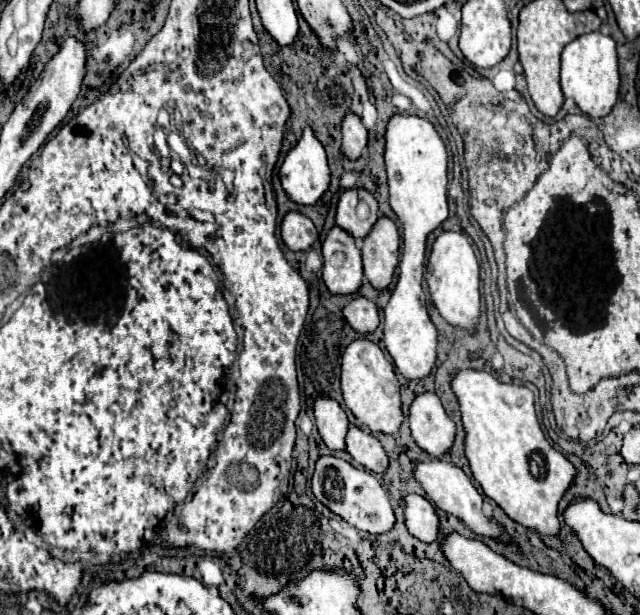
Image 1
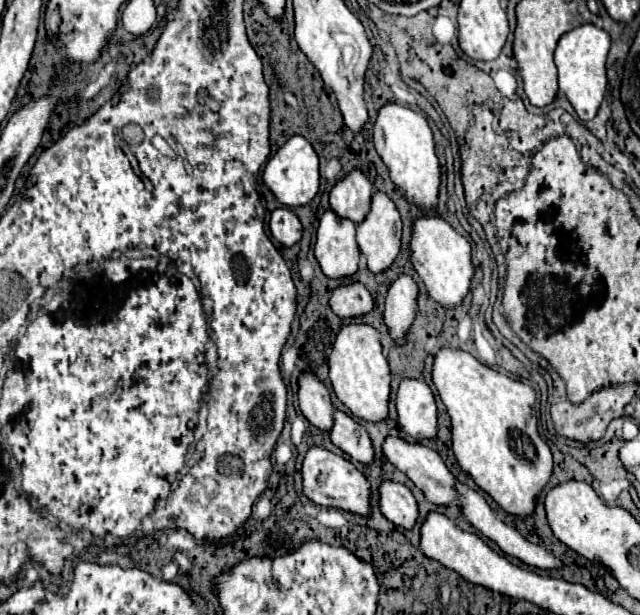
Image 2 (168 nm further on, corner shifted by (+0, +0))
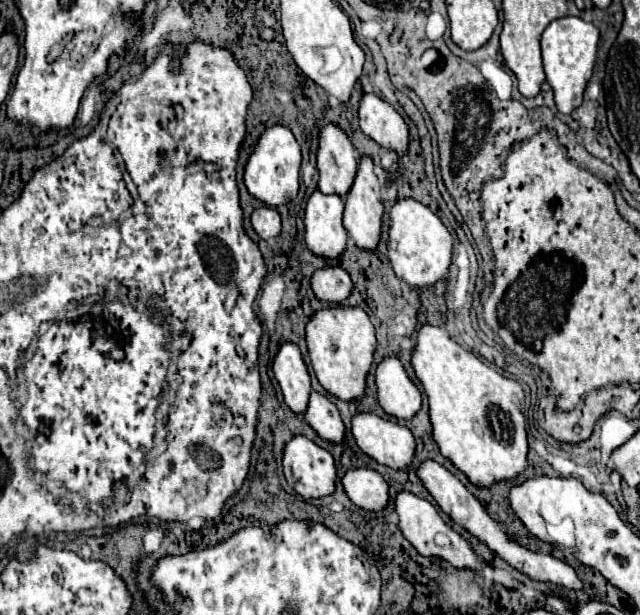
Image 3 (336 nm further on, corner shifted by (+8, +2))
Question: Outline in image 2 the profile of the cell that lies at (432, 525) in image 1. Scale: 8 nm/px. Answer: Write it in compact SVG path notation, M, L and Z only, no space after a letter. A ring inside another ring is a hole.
M384 480L378 488L378 494L380 512L396 526L410 530L418 518L418 506L412 492L404 484Z

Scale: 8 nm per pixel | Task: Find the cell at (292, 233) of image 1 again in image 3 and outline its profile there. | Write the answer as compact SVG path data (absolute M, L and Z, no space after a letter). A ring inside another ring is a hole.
M262 206L258 210L252 212L252 228L258 232L260 238L268 240L268 238L276 238L282 232L282 220L280 214L270 208L270 206Z

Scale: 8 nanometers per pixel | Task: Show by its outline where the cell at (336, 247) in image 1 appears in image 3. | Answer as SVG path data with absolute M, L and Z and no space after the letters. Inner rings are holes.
M318 190L312 192L312 196L308 198L308 204L306 204L306 218L304 218L304 224L306 224L306 246L308 250L314 254L314 256L320 256L320 258L340 258L346 250L346 230L342 226L342 212L344 212L344 204L342 204L342 198L336 196L336 194L322 194Z

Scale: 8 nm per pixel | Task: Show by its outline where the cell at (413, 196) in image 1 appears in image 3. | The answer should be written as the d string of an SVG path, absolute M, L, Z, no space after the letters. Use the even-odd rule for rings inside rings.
M364 94L360 100L360 128L380 146L406 156L410 150L410 134L406 120L396 112L392 104L378 98L376 94Z

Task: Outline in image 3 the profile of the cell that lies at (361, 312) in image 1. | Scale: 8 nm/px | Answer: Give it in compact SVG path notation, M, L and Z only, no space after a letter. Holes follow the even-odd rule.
M324 268L324 270L314 272L312 290L314 290L318 300L330 302L330 304L340 304L352 294L354 284L352 284L350 274L346 270L342 270L342 268Z

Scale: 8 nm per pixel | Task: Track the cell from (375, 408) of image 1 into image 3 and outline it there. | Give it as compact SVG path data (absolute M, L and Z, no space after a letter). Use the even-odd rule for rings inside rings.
M334 306L316 312L306 324L306 342L314 374L326 392L334 394L342 402L366 396L366 376L376 352L376 330L364 310Z

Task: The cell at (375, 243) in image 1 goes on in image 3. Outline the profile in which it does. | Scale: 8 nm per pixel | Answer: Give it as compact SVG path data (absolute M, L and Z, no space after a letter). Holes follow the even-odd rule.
M362 156L360 164L358 164L356 180L346 196L346 210L344 210L344 228L360 250L376 250L378 248L380 234L382 234L382 216L384 216L380 192L382 192L382 186L374 174L374 164L368 156Z

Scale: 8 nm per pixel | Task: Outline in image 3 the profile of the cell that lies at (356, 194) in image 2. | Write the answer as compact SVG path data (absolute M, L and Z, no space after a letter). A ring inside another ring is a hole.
M326 126L320 130L318 148L318 170L320 170L320 192L340 194L342 200L356 180L356 148L350 138L338 126Z

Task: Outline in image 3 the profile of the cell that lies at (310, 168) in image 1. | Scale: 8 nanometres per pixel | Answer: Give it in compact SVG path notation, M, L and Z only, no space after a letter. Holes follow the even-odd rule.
M272 126L260 136L254 152L248 158L248 164L244 168L244 184L252 196L266 202L268 206L288 204L298 196L300 162L300 146L294 134L286 126Z

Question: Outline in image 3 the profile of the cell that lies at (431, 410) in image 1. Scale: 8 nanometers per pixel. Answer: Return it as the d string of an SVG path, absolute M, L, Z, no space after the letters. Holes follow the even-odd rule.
M384 358L378 364L376 386L382 410L398 420L412 420L422 406L422 394L398 358Z

